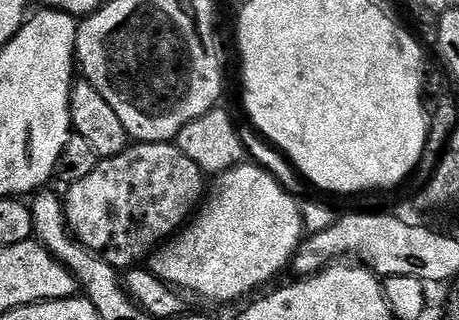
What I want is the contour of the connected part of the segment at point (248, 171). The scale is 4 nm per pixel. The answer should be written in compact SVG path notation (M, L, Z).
M239 165L217 176L214 192L209 192L193 218L149 256L148 269L153 275L210 303L234 303L245 295L253 296L257 287L272 282L285 267L287 270L291 266L294 250L304 238L299 204L294 204L293 197L268 172L246 166Z

